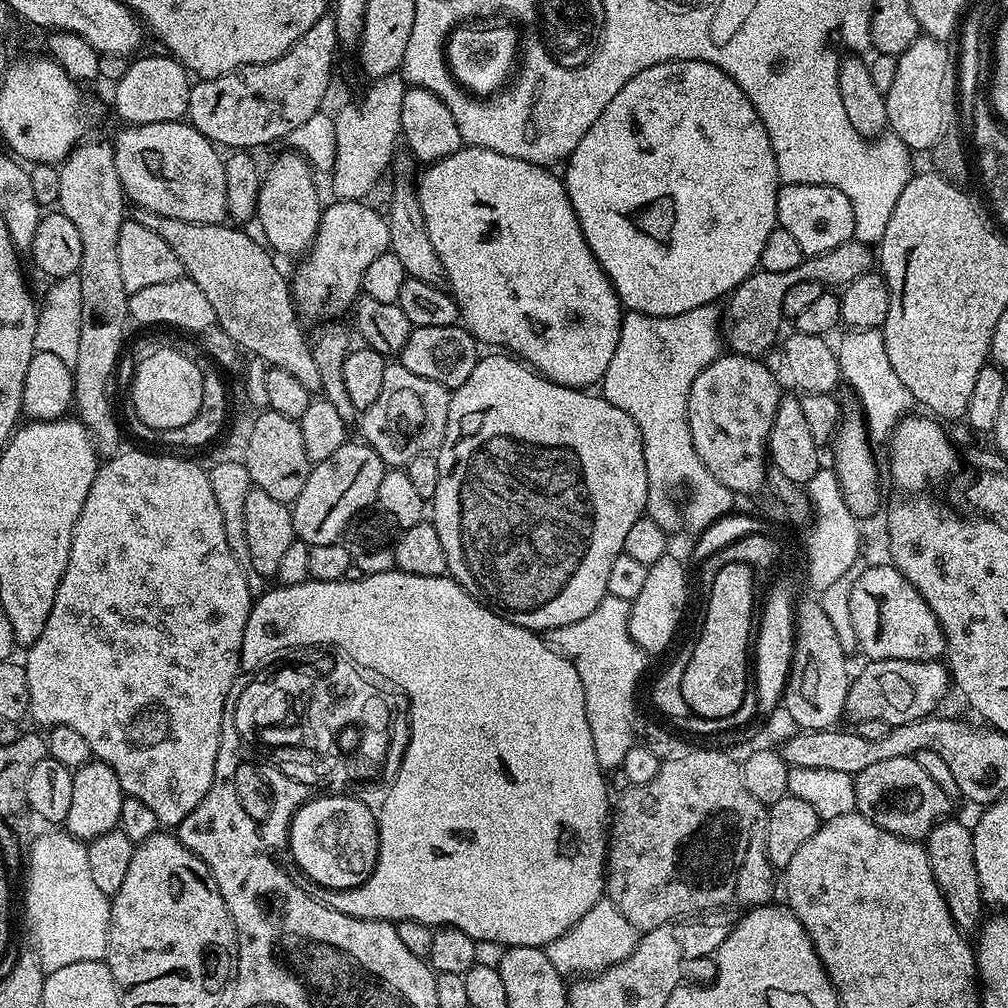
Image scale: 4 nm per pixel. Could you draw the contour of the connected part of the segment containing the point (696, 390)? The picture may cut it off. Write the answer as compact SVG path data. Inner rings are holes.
M721 354L694 378L694 386L690 386L688 425L694 450L698 450L702 466L737 497L765 487L770 465L766 459L770 426L774 426L774 414L782 395L776 376L763 359Z

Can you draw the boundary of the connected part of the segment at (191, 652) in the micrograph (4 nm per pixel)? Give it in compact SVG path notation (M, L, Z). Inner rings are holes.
M117 451L115 456L109 456L97 467L96 477L90 486L90 494L86 494L86 502L82 502L82 514L74 526L72 545L70 546L70 558L64 571L62 582L54 594L54 606L50 606L50 618L46 618L46 627L42 634L38 634L38 642L34 642L27 649L28 660L23 661L26 670L26 682L30 682L30 706L28 707L31 719L36 719L41 724L41 729L47 730L54 726L70 726L70 730L78 730L86 742L90 742L90 750L95 759L101 760L114 774L118 774L118 782L122 786L125 796L138 798L138 802L146 802L150 810L159 818L161 825L178 826L192 815L192 811L199 806L202 798L210 790L210 782L214 782L214 762L218 762L218 742L222 734L222 714L226 706L226 694L230 694L230 686L234 678L241 675L240 651L242 650L242 634L246 630L246 618L250 614L254 603L254 592L248 589L248 580L244 577L245 569L240 566L234 554L231 553L230 545L226 540L226 531L223 525L222 513L218 508L214 490L210 488L210 478L204 468L200 469L192 460L179 460L176 456L155 456L152 452L124 452Z

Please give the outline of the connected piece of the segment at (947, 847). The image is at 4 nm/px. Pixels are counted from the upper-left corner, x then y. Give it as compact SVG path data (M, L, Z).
M945 818L930 830L926 838L928 861L930 870L934 874L934 882L938 882L938 890L942 890L942 898L946 898L946 910L950 910L950 918L954 918L961 932L972 934L981 927L986 901L984 893L980 891L978 866L974 866L972 829L967 823L959 824L952 819Z

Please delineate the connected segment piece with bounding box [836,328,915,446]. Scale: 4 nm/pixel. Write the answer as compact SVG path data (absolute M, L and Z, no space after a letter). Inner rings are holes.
M849 329L845 333L840 344L837 343L836 346L841 377L846 384L850 384L858 396L869 439L873 445L885 445L891 439L897 422L913 409L915 400L910 390L899 381L890 358L886 356L885 338L881 329Z

